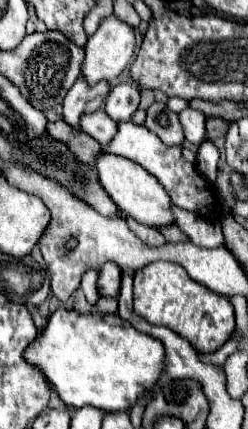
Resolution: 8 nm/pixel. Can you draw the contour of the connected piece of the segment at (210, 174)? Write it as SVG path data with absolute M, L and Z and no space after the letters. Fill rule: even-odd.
M204 140L204 142L200 144L200 148L198 148L196 168L198 168L198 172L200 172L206 180L210 180L210 182L214 182L214 180L216 180L216 172L218 172L218 158L220 158L218 148L216 148L210 140Z

